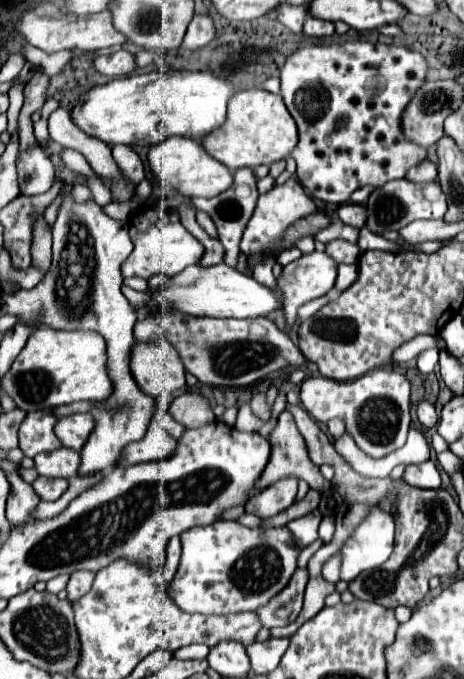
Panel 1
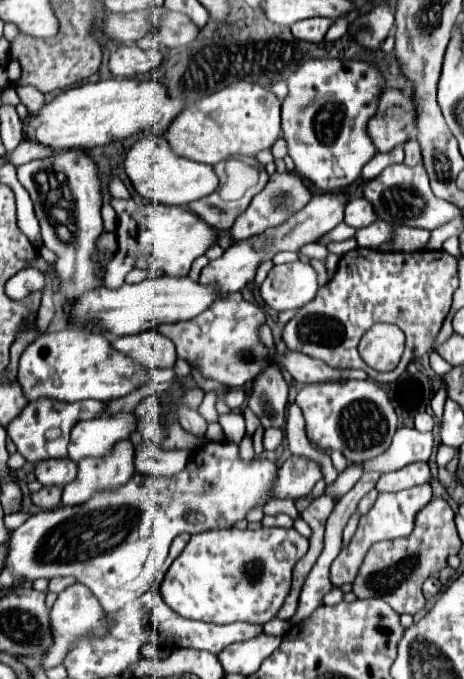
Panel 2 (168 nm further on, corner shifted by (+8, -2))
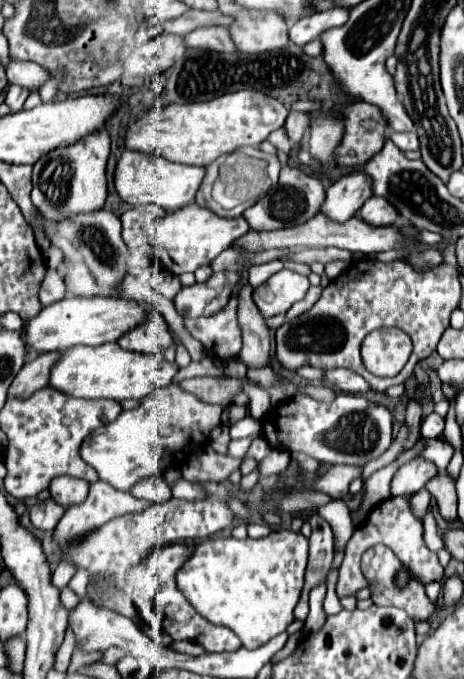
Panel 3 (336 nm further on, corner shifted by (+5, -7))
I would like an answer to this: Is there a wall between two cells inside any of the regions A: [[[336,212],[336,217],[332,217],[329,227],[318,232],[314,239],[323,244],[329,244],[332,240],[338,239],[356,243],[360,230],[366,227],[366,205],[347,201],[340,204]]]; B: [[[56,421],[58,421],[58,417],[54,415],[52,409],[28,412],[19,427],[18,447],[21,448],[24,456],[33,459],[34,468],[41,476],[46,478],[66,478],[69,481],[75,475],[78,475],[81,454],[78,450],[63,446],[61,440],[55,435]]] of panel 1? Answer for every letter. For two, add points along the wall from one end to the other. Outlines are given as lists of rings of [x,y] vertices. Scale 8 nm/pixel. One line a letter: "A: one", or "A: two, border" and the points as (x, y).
A: two, border (336, 217), (338, 216), (345, 223), (359, 231)
B: two, border (63, 446), (51, 451), (37, 453), (32, 458)

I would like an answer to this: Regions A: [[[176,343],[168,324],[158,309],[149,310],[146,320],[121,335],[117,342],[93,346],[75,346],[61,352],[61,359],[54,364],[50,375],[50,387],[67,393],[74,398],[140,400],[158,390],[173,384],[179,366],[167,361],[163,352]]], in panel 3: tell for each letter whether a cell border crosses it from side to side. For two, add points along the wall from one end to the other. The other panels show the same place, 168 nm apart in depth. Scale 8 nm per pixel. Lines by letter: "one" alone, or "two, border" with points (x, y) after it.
A: two, border (116, 342), (124, 348), (138, 352), (162, 352)

